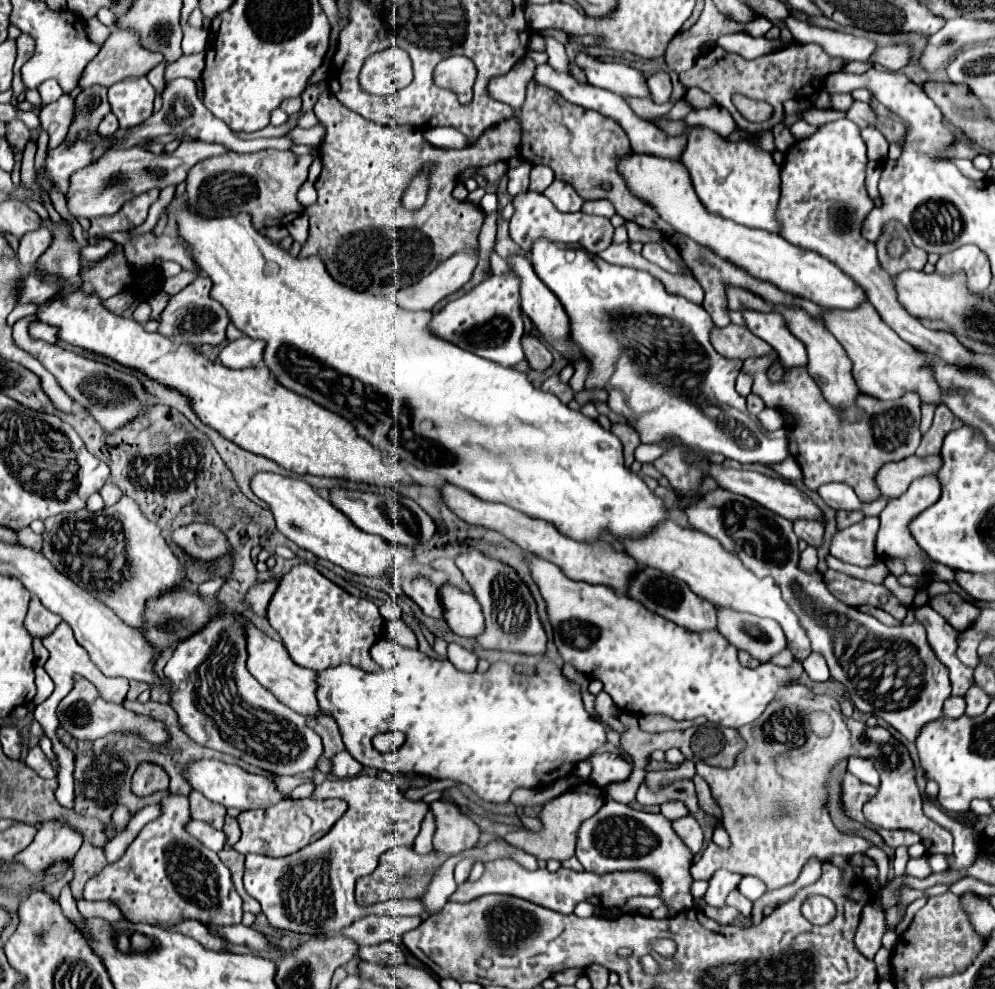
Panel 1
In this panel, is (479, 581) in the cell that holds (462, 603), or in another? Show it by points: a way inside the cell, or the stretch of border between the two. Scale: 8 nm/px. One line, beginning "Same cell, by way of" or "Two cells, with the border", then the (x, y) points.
Two cells, with the border (473, 594), (480, 603), (484, 615), (484, 631), (482, 635), (476, 636), (474, 641)

